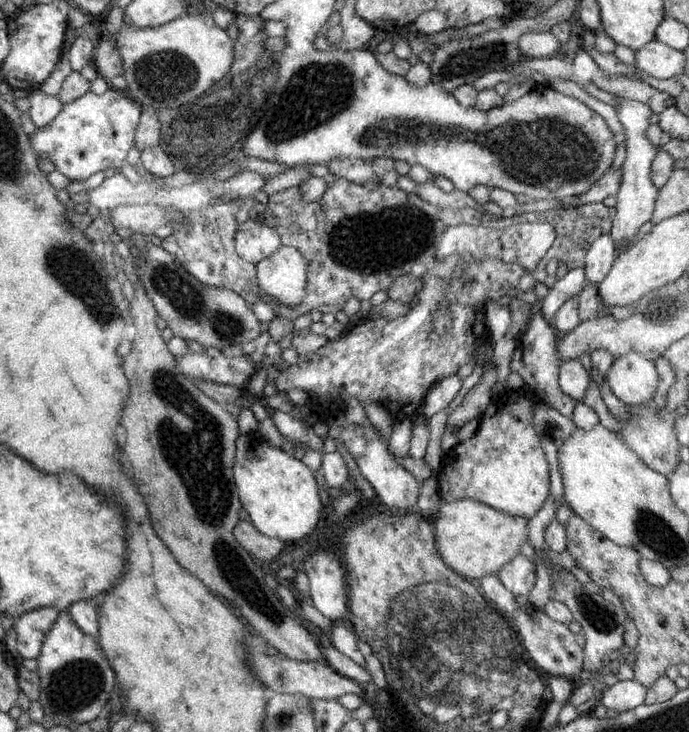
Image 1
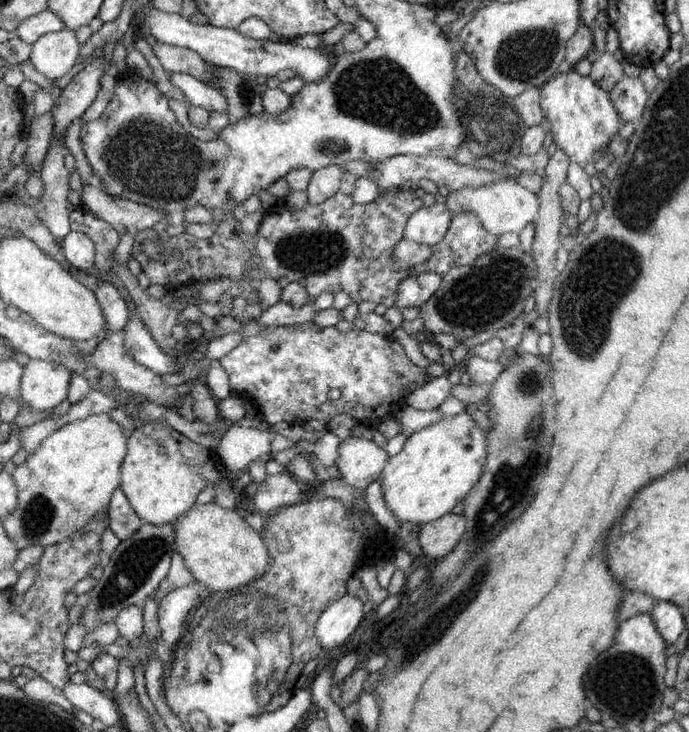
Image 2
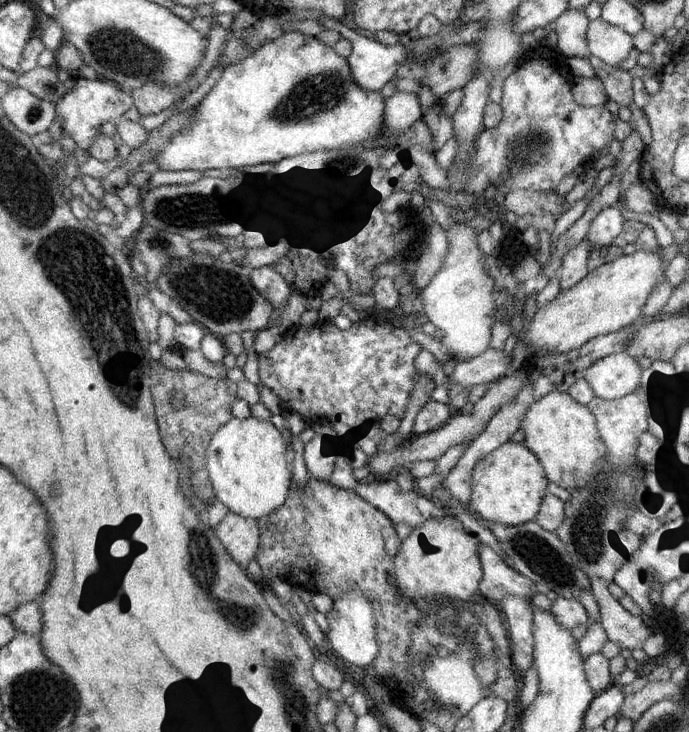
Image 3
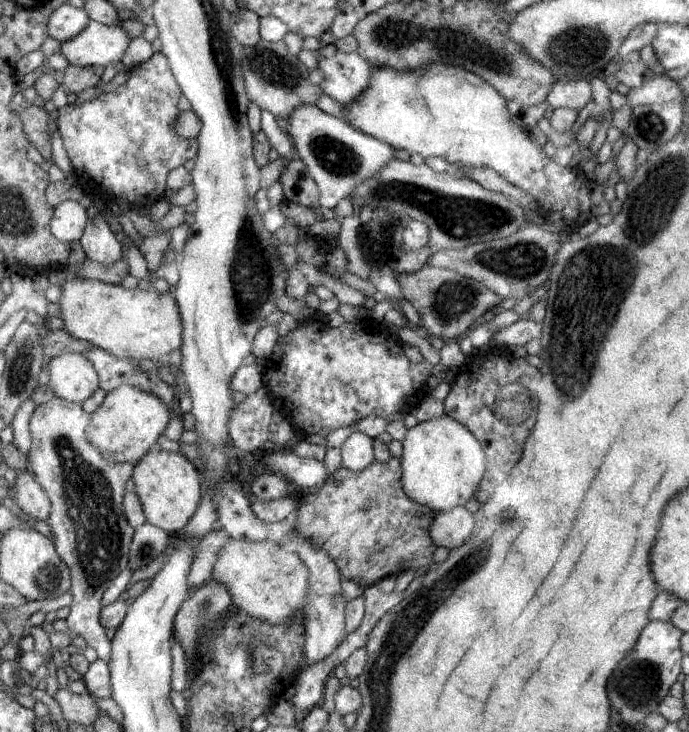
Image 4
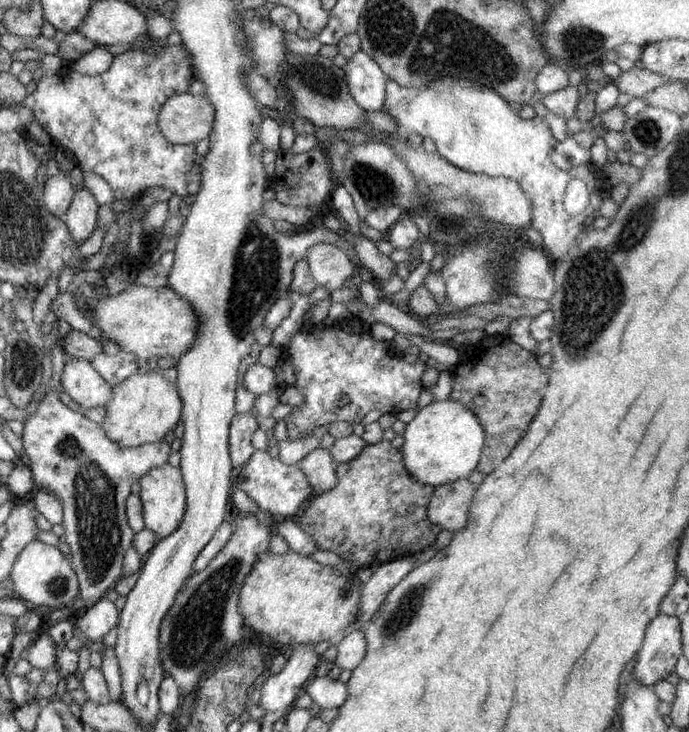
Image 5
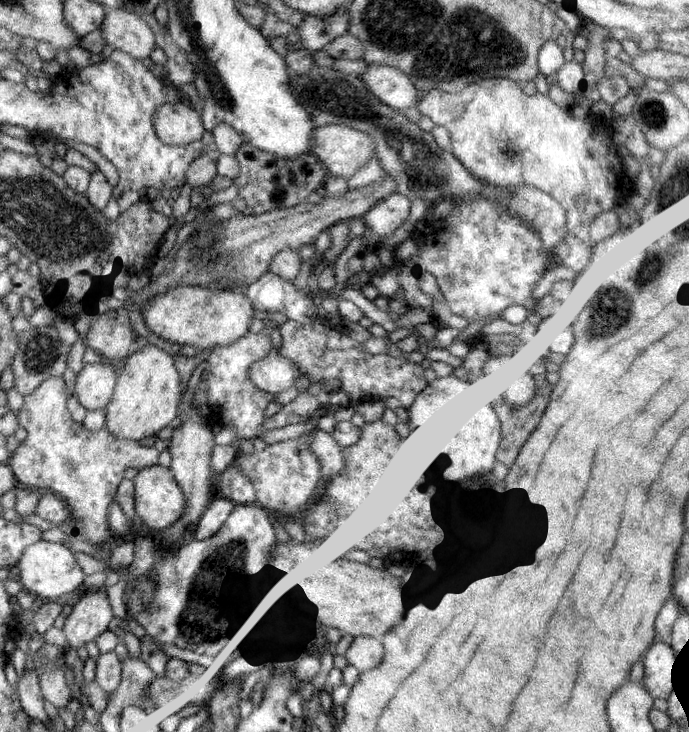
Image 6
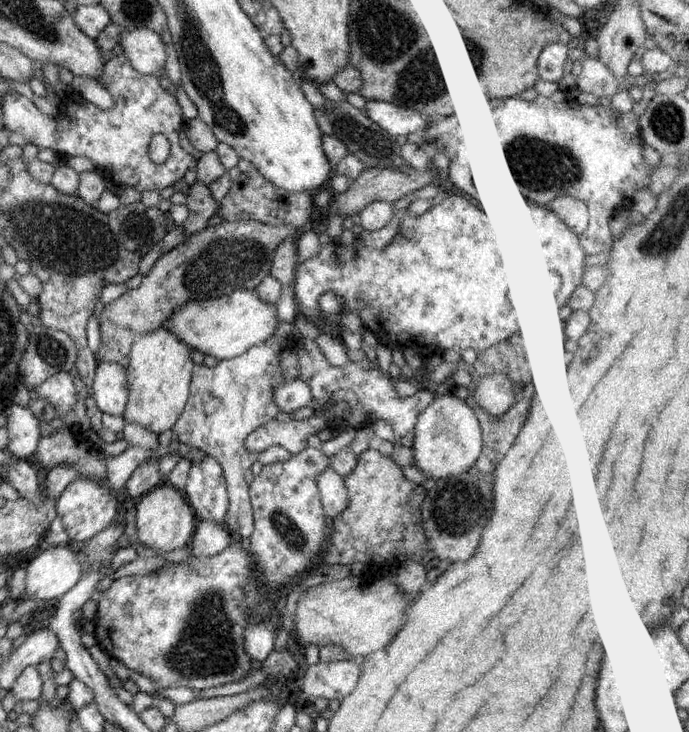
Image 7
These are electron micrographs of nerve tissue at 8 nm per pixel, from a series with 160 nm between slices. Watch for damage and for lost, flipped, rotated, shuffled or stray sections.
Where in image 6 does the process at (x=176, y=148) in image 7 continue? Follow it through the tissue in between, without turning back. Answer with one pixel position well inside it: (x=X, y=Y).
(x=111, y=107)

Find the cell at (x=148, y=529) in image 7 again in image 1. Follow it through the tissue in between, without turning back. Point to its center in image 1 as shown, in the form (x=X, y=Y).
(x=503, y=466)

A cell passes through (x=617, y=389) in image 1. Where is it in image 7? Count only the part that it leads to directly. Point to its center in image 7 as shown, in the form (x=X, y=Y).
(x=111, y=385)

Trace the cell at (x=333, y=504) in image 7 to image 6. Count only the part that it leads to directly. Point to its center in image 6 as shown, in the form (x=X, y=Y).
(x=331, y=455)

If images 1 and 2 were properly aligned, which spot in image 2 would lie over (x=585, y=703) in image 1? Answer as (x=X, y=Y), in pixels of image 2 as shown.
(x=115, y=703)

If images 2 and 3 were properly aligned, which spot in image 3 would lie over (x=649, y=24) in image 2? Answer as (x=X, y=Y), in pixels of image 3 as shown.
(x=9, y=37)

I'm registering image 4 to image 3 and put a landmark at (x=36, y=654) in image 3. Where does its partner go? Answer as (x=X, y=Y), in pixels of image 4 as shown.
(x=637, y=639)

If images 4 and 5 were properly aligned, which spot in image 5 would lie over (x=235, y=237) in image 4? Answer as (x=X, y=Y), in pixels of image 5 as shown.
(x=239, y=231)

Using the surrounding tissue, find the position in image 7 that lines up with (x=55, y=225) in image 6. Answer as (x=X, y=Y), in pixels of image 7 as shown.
(x=42, y=235)

